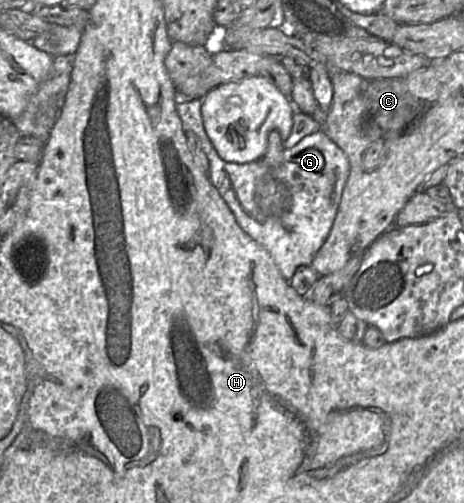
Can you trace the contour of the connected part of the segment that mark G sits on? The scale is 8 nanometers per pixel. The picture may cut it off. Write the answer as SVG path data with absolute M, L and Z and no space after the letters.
M202 99L177 100L176 111L184 131L192 131L198 136L209 160L208 177L234 214L240 227L269 252L282 276L289 282L299 266L311 265L331 230L350 174L348 157L321 128L305 136L294 147L286 149L284 161L278 166L268 165L262 158L247 163L225 161L218 155L205 131L201 106Z

